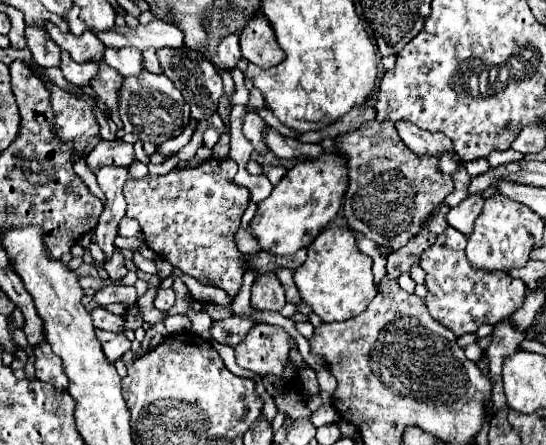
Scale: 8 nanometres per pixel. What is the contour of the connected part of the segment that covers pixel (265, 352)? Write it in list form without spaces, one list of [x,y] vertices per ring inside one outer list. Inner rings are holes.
[[[256,324],[256,328],[252,328],[248,336],[234,348],[238,366],[262,376],[264,374],[282,376],[290,352],[288,338],[290,338],[288,332],[280,326]]]

